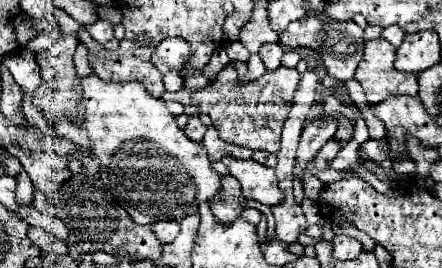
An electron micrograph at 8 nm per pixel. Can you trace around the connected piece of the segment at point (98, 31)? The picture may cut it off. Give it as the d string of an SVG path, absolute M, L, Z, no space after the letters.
M98 19L96 23L92 23L92 25L86 25L86 31L90 33L90 37L92 39L96 39L98 43L108 43L110 39L114 39L114 29L112 29L114 25L110 23L110 21L104 21L104 19Z

